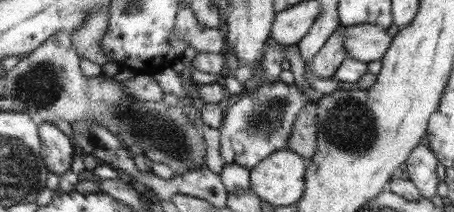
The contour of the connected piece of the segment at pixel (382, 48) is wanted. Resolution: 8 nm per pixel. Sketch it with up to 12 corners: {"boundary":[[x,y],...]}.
{"boundary":[[365,23],[344,28],[348,58],[365,63],[385,56],[386,29]]}

